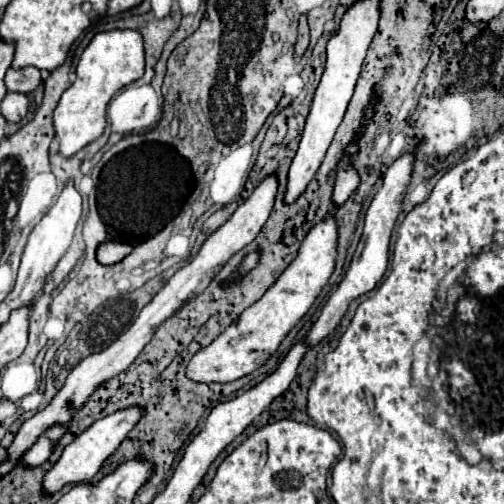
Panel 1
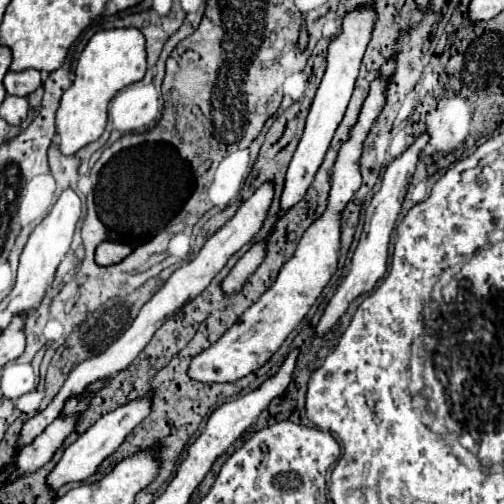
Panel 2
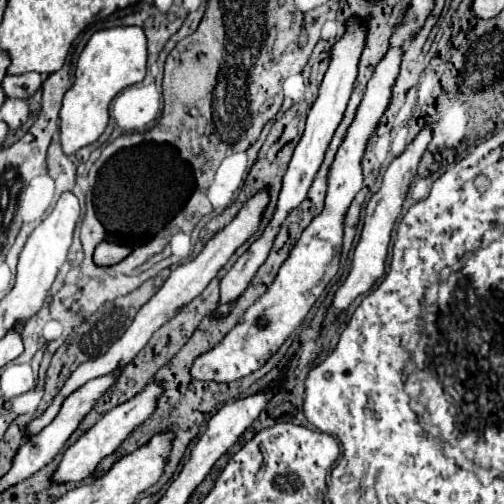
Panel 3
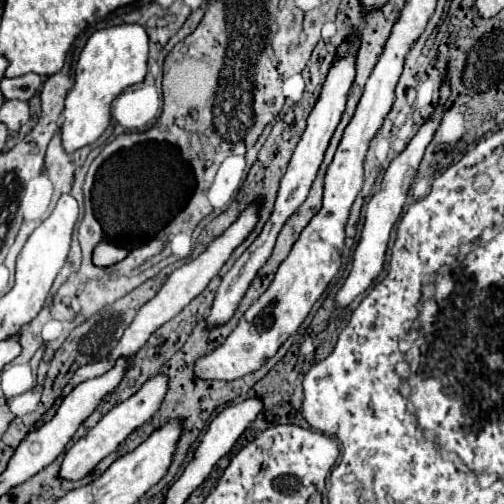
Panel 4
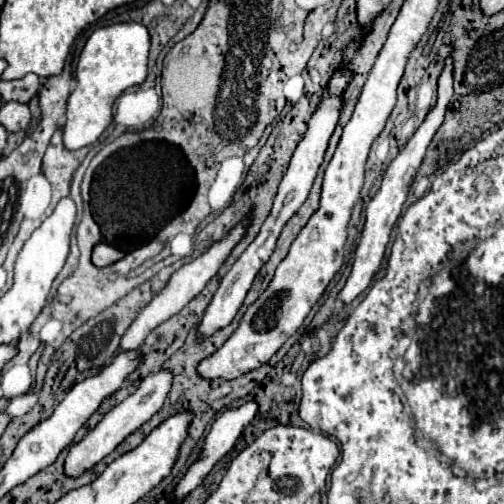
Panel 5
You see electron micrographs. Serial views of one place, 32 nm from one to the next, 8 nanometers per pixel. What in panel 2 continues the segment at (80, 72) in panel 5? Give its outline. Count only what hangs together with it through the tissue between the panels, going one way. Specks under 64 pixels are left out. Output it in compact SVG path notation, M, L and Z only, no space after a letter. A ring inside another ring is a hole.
M116 28L96 32L84 52L78 58L76 80L62 94L60 108L56 112L56 132L60 138L60 152L64 156L76 154L86 144L98 140L106 128L106 108L112 96L128 84L144 78L146 72L146 50L144 36L136 28Z

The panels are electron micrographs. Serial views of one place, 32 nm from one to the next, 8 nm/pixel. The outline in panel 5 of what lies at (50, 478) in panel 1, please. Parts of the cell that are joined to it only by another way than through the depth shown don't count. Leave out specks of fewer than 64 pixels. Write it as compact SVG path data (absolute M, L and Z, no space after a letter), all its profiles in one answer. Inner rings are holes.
M160 370L160 372L154 372L150 376L144 378L144 382L140 384L140 388L130 394L124 402L120 402L118 406L114 406L98 424L96 428L92 428L78 444L74 444L66 456L66 462L64 462L64 474L68 478L78 478L82 476L84 472L88 472L94 464L98 464L104 456L108 456L110 452L116 450L116 446L128 436L132 434L134 430L138 430L144 422L148 422L164 404L164 398L170 390L170 384L172 384L172 374L168 370Z

